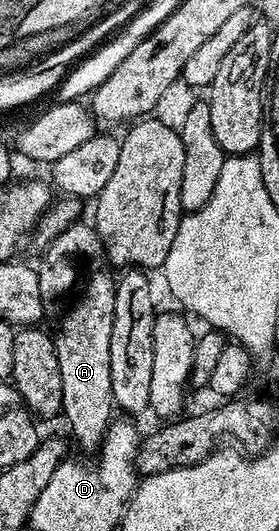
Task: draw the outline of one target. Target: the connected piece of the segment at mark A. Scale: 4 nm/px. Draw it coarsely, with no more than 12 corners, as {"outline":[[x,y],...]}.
{"outline":[[91,223],[43,249],[62,416],[99,449],[113,423],[116,280]]}

